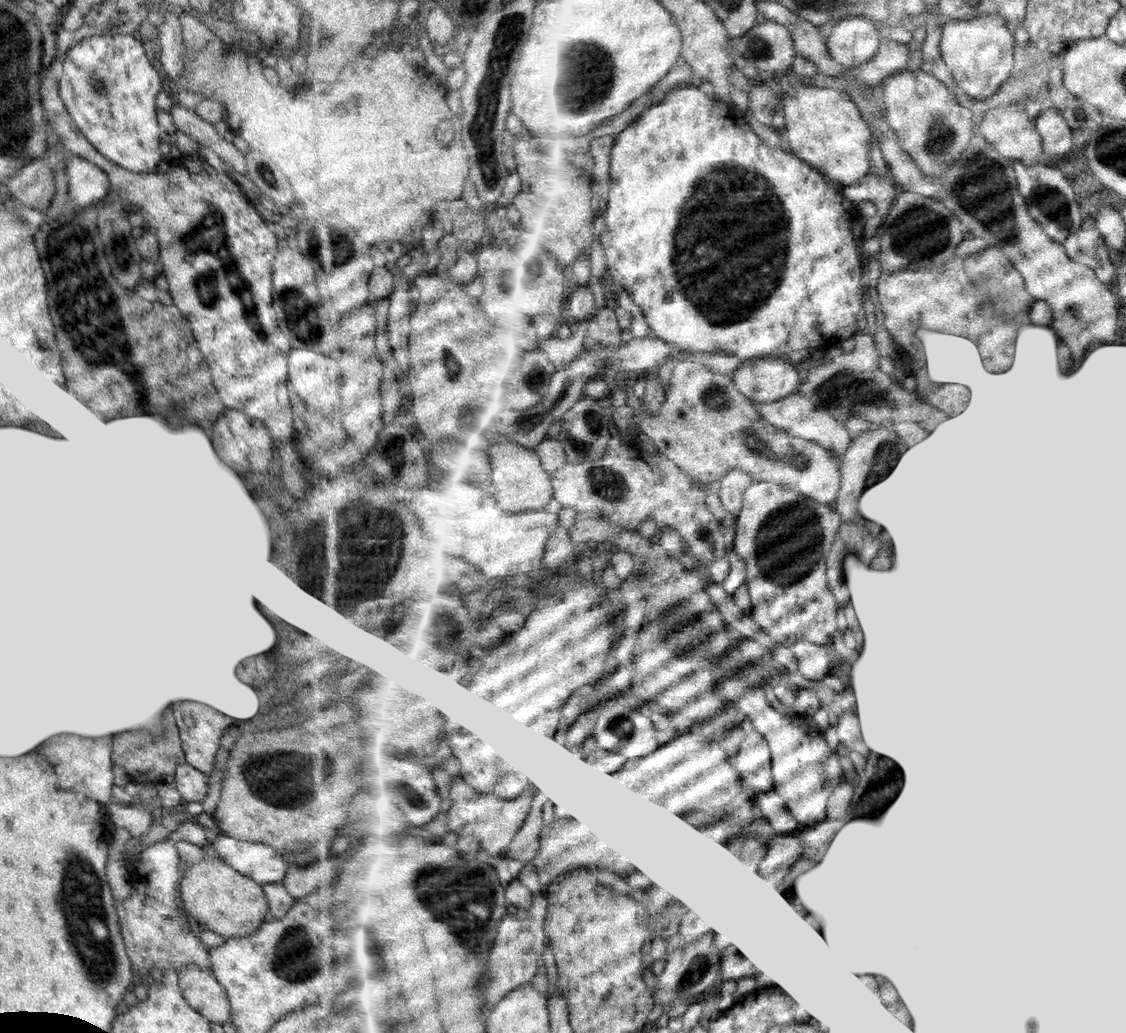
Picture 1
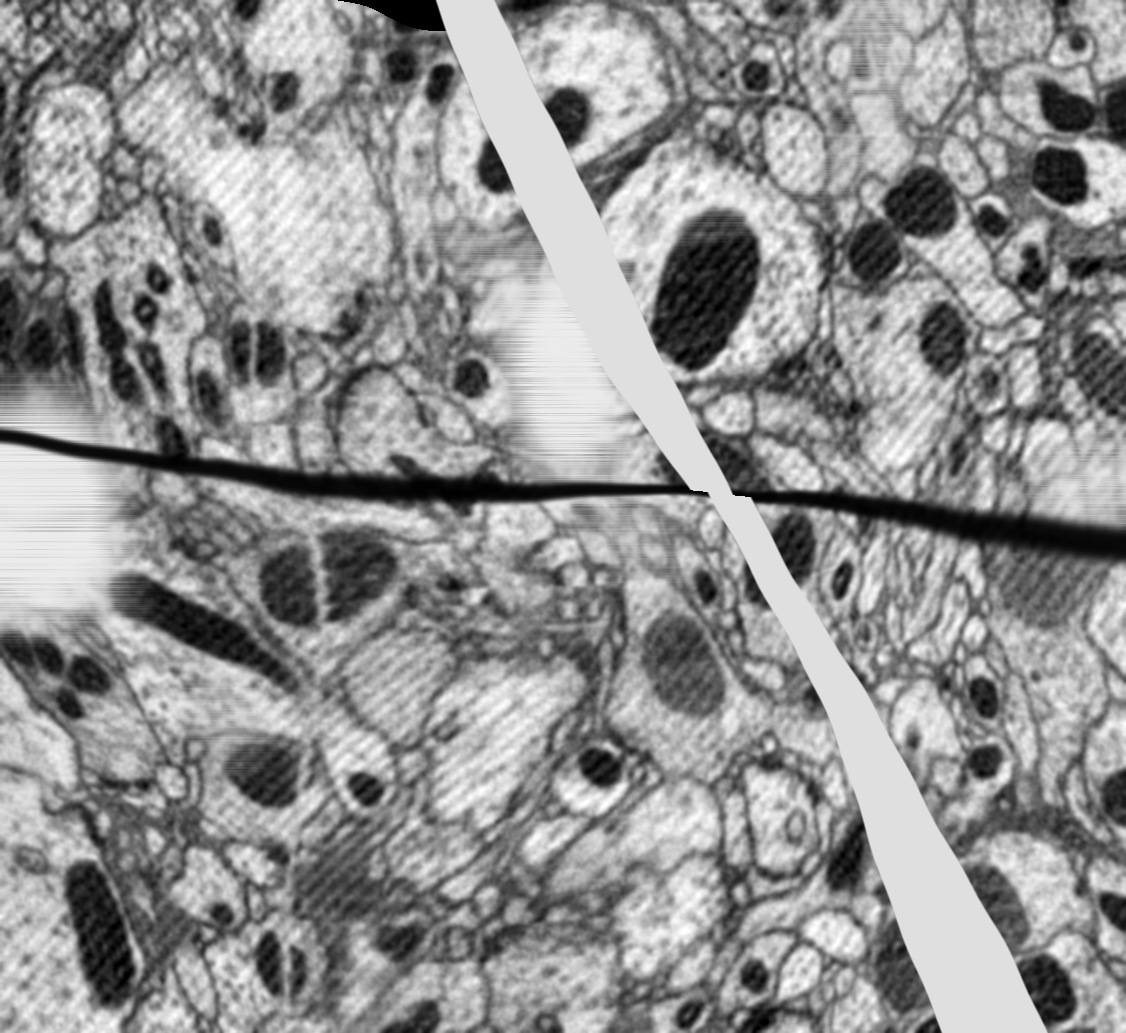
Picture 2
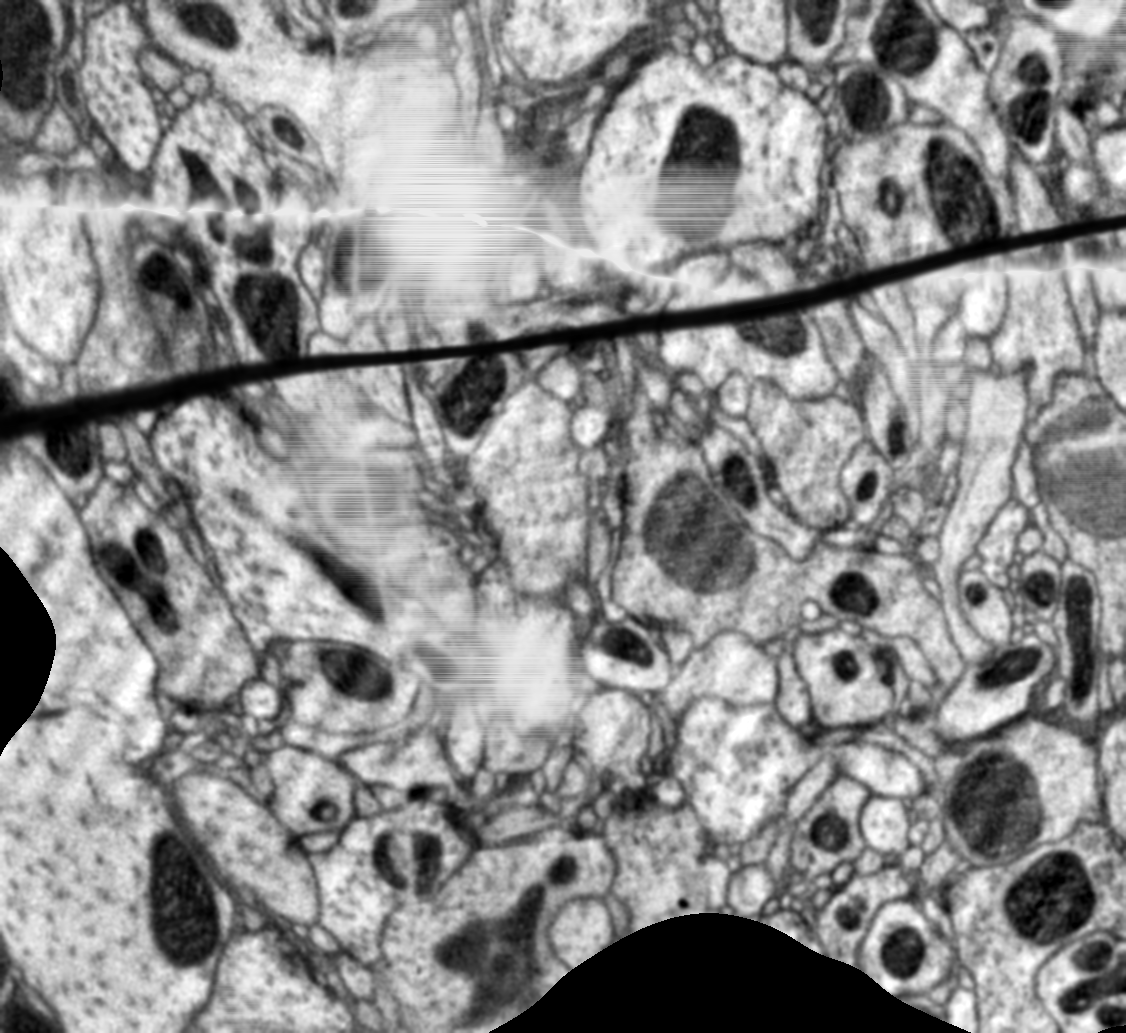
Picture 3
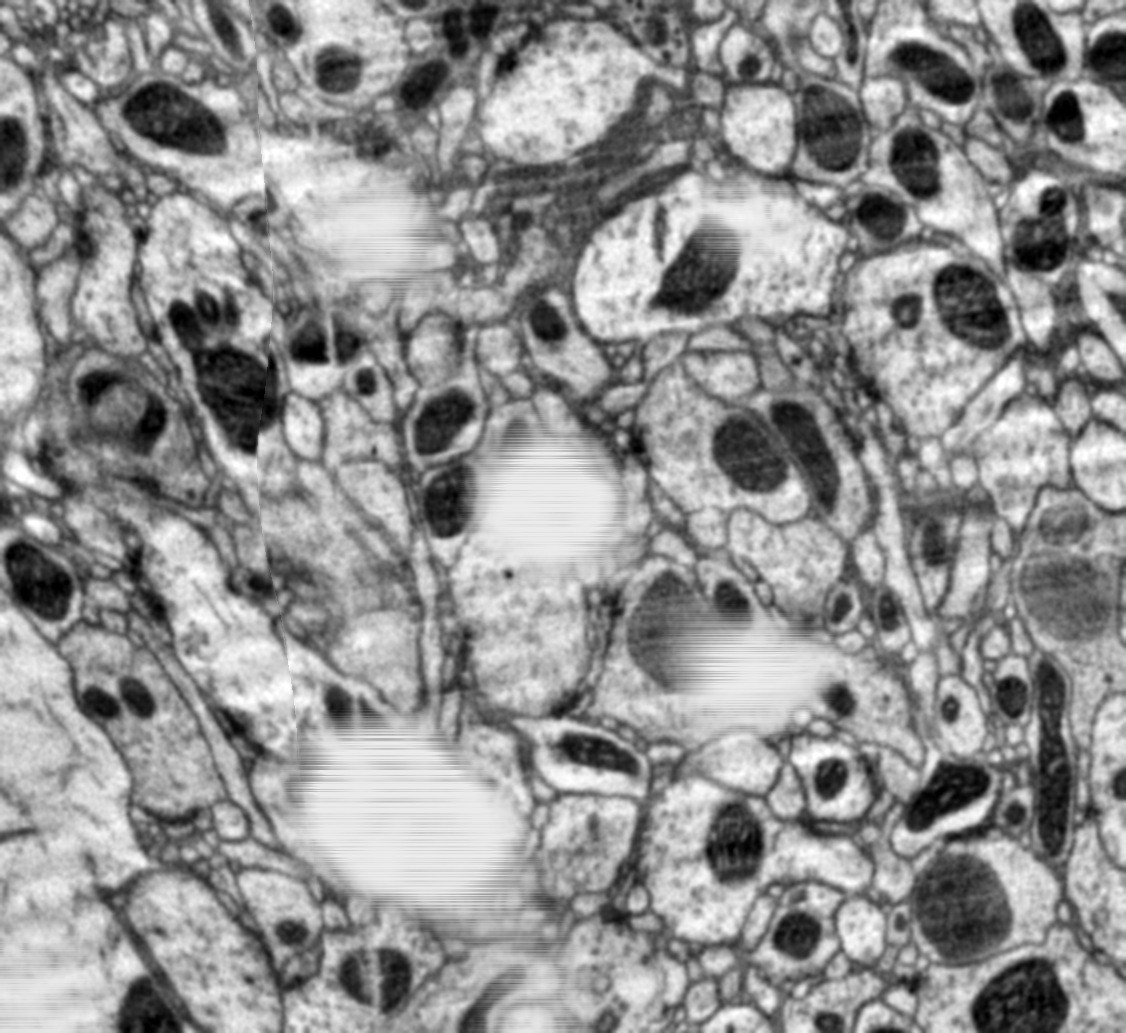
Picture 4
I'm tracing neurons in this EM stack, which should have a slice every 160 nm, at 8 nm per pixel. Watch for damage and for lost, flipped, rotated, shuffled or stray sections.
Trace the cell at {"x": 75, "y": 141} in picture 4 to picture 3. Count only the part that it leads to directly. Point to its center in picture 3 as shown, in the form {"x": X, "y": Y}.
{"x": 166, "y": 75}

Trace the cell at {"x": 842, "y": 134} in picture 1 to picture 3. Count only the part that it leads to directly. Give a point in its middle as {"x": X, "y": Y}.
{"x": 754, "y": 17}

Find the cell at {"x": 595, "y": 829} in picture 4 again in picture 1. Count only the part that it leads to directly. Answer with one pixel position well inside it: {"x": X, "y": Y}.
{"x": 600, "y": 763}

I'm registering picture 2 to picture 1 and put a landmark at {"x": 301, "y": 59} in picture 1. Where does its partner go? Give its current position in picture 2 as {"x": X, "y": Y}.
{"x": 256, "y": 106}

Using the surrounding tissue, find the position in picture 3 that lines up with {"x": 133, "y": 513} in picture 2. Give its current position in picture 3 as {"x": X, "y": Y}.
{"x": 229, "y": 397}

